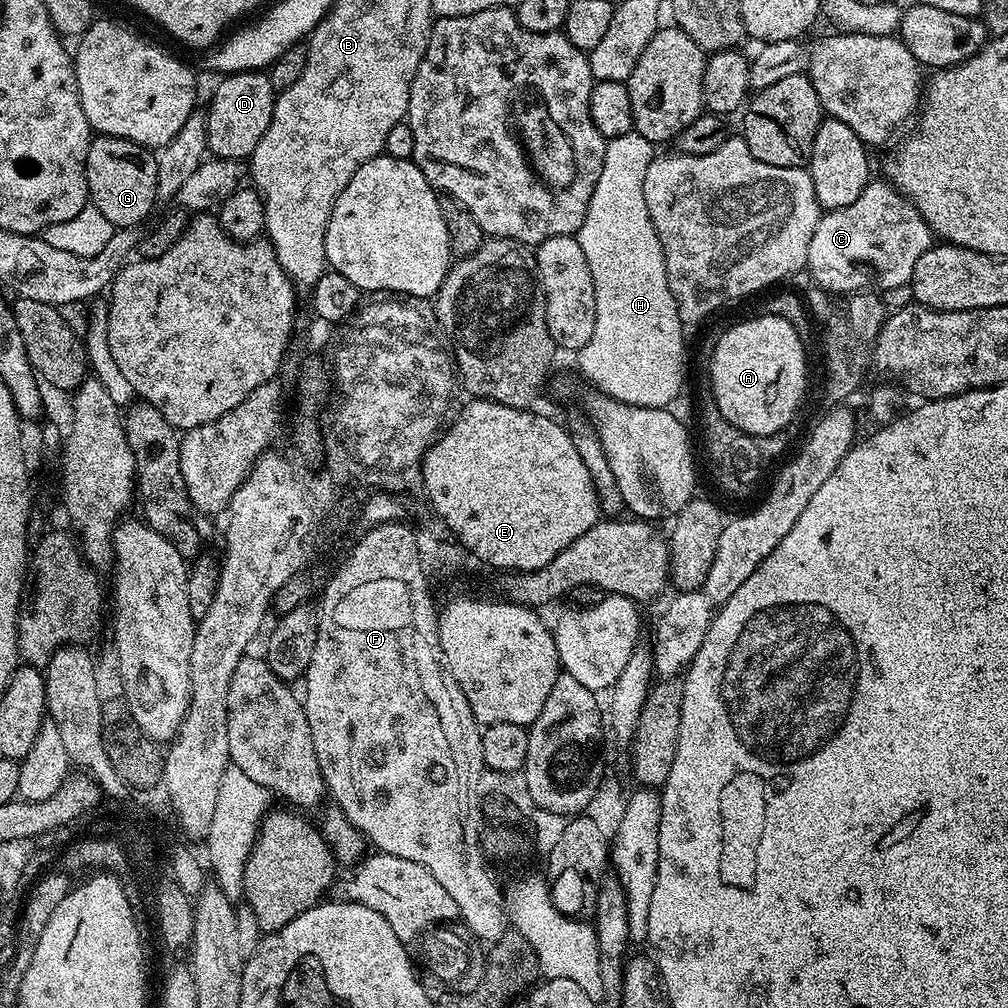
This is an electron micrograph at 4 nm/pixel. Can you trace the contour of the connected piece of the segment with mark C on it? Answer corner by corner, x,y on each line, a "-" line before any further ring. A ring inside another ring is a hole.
883,178
873,179
858,194
850,206
842,206
825,211
814,230
814,238
810,238
810,259
819,285
825,292
833,294
860,294
864,288
885,290
894,286
902,286
911,281
914,274
914,262
922,258
926,249
933,247
934,237
927,222
918,214
918,210

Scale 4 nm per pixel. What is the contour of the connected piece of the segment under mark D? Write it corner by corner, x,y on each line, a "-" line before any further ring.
263,71
254,72
234,72
223,77
224,80
212,92
212,101
206,107
206,115
208,117
208,152
213,157
221,160
236,160
244,162
249,159
254,150
254,146
258,146
258,142
262,142
262,134
266,134
266,126
270,126
270,118
274,114
274,106
276,105
276,97
278,95
272,83

